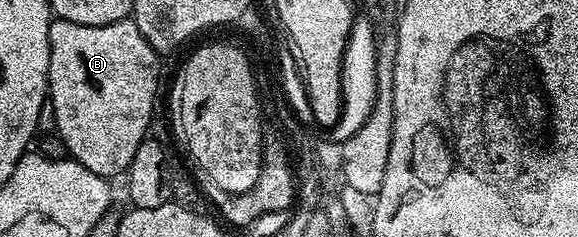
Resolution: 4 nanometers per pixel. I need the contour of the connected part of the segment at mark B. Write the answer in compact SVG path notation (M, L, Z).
M55 18L50 25L50 68L48 100L56 115L56 135L62 138L69 158L103 177L121 176L129 168L136 149L147 138L150 118L154 115L154 98L158 95L159 52L140 33L133 18L112 25L76 25Z

